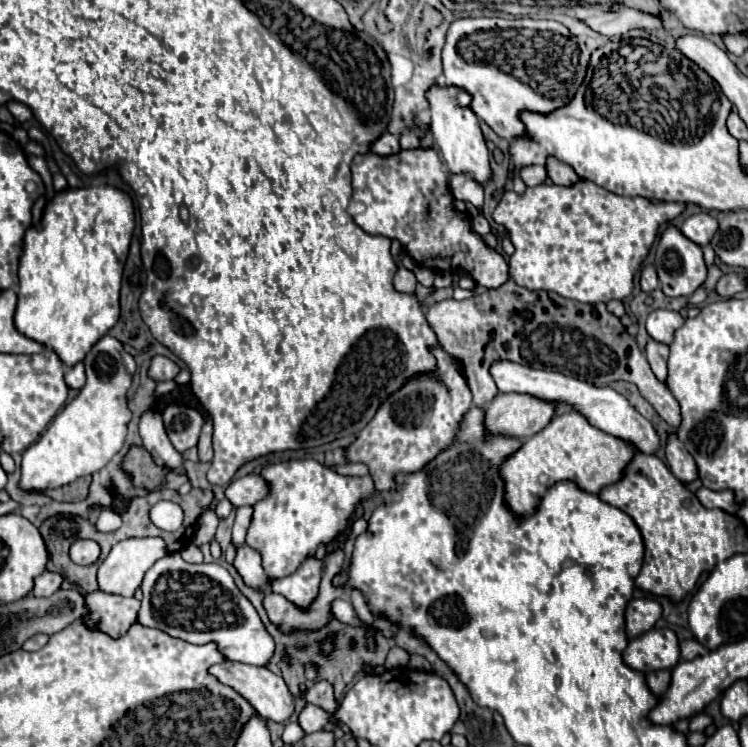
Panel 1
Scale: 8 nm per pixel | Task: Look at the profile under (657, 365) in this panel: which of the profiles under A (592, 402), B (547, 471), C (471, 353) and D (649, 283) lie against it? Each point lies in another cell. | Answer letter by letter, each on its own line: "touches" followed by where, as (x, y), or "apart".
A: apart
B: apart
C: touches (651, 368)
D: apart

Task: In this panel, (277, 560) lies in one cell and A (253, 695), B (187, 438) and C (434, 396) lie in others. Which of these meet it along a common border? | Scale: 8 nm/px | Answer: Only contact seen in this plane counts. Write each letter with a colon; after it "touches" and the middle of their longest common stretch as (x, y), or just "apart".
A: apart
B: apart
C: touches (374, 484)

